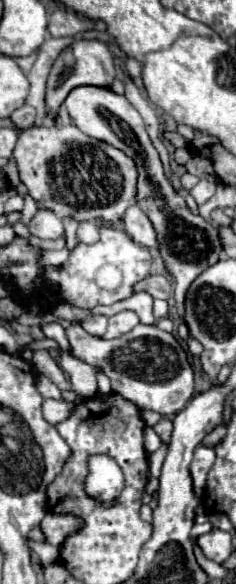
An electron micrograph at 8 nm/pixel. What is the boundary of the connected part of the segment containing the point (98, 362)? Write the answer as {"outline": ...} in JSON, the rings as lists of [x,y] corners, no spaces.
{"outline":[[[140,323],[130,333],[116,339],[90,335],[80,325],[66,329],[66,335],[70,341],[70,355],[94,369],[102,369],[112,381],[112,391],[132,401],[138,409],[150,409],[164,417],[174,417],[194,397],[194,375],[186,351],[172,333],[160,331],[156,325]]]}

